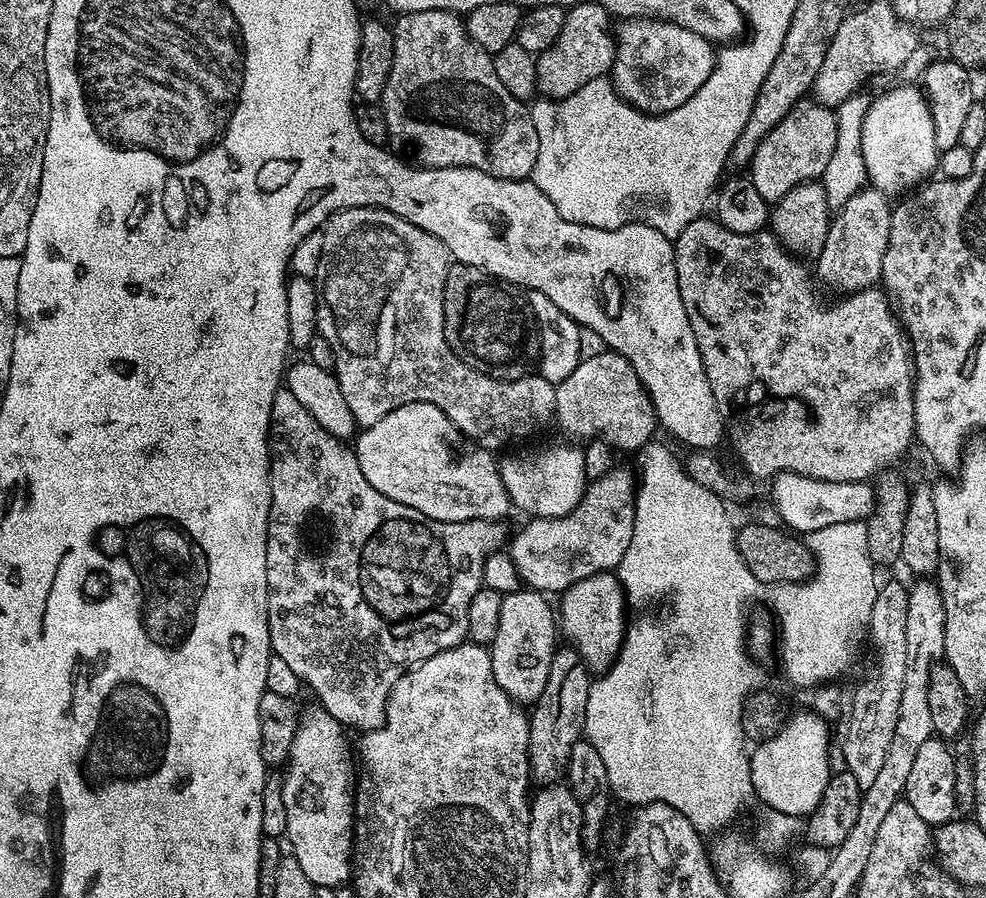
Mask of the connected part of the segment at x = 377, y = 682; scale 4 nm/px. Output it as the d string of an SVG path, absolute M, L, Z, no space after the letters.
M281 386L274 394L272 403L272 425L268 428L270 445L270 475L272 478L272 501L268 515L268 541L266 542L266 582L268 583L268 629L272 654L290 666L300 680L301 685L308 686L317 696L321 707L324 707L345 729L357 728L357 733L372 732L384 725L388 696L392 687L400 681L405 672L421 664L423 660L434 658L434 654L445 652L468 640L466 617L470 611L470 602L474 594L483 585L482 570L486 566L486 558L490 554L501 551L510 536L510 528L500 520L467 520L466 522L438 522L434 518L426 518L418 510L410 506L402 506L402 502L394 502L394 498L386 498L386 494L378 494L370 482L362 475L362 466L358 466L355 451L345 441L334 438L318 422L314 422L314 414Z

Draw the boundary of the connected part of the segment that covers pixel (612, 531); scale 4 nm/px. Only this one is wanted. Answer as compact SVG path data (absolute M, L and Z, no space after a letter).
M615 466L600 480L591 481L585 487L578 506L574 506L570 514L532 518L527 521L529 524L525 528L520 528L517 532L515 529L506 551L512 557L521 581L534 592L563 594L582 578L619 569L622 556L630 548L630 540L634 533L636 491L637 477L633 469Z

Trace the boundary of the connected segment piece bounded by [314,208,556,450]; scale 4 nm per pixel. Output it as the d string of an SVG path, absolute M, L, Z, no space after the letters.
M343 208L341 212L335 212L332 217L324 223L322 231L324 233L324 237L322 238L322 254L320 255L320 265L318 266L318 270L314 277L316 281L316 297L318 298L316 330L318 335L322 338L326 338L326 342L330 342L330 350L333 354L332 367L336 374L338 386L342 388L342 398L346 398L346 406L350 406L350 414L354 414L356 423L361 429L374 426L374 422L378 422L378 418L386 418L386 414L390 414L390 410L398 410L398 406L406 406L410 402L430 402L434 406L438 406L438 410L442 410L442 414L446 414L446 418L450 418L450 422L454 422L454 426L462 433L462 435L468 437L468 439L474 441L474 443L479 444L481 448L497 450L496 448L504 447L504 449L507 449L509 446L512 446L507 446L507 444L512 444L515 440L524 440L527 436L534 435L535 432L547 422L547 420L551 421L553 419L556 410L556 385L552 384L546 377L539 374L529 374L522 378L518 378L517 380L495 380L493 376L487 376L486 373L480 372L476 368L471 368L471 366L466 363L465 360L461 358L461 356L446 342L446 338L444 337L444 291L446 290L446 274L448 273L450 257L446 250L446 246L438 238L434 238L434 234L426 234L426 230L422 230L418 226L414 226L410 222L406 222L394 214L390 214L384 208Z

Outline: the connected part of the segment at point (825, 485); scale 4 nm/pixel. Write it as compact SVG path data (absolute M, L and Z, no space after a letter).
M779 472L772 477L770 487L772 487L770 504L776 508L781 521L796 534L826 530L826 526L834 526L838 522L867 521L876 508L876 493L873 485L863 480L826 482L793 472Z

